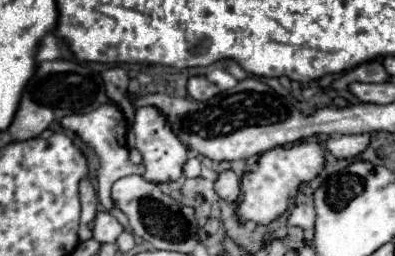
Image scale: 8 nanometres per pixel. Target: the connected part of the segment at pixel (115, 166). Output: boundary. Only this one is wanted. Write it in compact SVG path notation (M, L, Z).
M103 105L89 115L69 115L63 117L61 121L63 129L69 129L77 133L77 137L93 149L93 153L99 157L99 169L97 169L97 199L105 209L113 207L111 201L111 185L127 175L143 175L143 165L133 165L129 161L129 151L127 151L127 121L119 107L115 105Z

